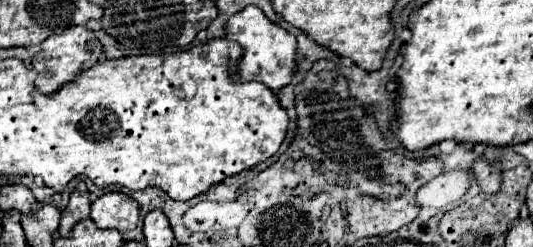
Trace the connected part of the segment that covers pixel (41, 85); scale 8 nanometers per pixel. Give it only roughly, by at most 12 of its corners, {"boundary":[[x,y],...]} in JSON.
{"boundary":[[71,26],[49,36],[31,66],[43,94],[103,58],[103,44]]}

